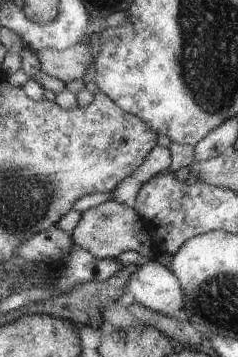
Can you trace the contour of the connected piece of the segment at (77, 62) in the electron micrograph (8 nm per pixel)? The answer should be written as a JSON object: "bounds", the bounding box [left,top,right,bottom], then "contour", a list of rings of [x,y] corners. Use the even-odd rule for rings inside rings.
{"bounds":[35,41,96,83],"contour":[[[83,41],[71,50],[59,51],[54,49],[41,50],[35,53],[41,63],[41,69],[63,80],[65,83],[71,83],[75,79],[83,79],[91,63],[95,63],[96,55],[92,47]]]}

